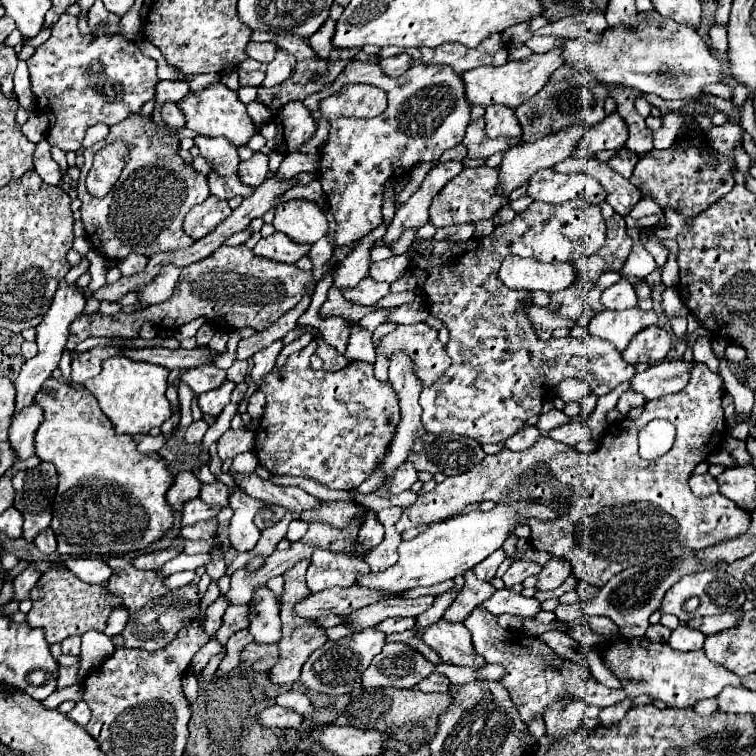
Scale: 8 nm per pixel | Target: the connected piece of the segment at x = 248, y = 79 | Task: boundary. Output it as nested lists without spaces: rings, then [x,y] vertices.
[[[255,70],[255,72],[239,72],[239,84],[241,86],[261,86],[261,80],[265,78],[263,70]]]

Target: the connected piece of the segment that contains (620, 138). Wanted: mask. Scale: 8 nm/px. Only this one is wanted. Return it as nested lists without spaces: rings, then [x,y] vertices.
[[[611,114],[605,116],[601,122],[589,126],[585,130],[585,136],[581,136],[581,144],[573,148],[573,158],[583,156],[595,156],[599,150],[619,150],[627,140],[627,124],[621,120],[621,116]]]

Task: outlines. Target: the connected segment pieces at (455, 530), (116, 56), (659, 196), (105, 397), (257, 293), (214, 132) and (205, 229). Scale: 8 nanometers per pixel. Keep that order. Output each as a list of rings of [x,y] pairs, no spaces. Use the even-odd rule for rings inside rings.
[[[515,502],[515,504],[495,504],[489,512],[469,512],[453,516],[445,522],[427,526],[425,532],[421,532],[415,540],[401,542],[399,544],[399,562],[379,574],[361,574],[359,586],[365,588],[379,588],[389,594],[397,594],[409,588],[417,586],[433,586],[443,580],[455,578],[463,574],[465,570],[475,568],[479,562],[483,562],[489,554],[499,550],[503,542],[515,532],[517,524],[527,524],[531,518],[537,518],[541,522],[557,520],[559,518],[559,502]]]
[[[63,14],[53,26],[51,38],[27,60],[37,112],[49,118],[47,140],[63,152],[79,150],[87,128],[97,122],[107,126],[141,110],[155,96],[157,62],[141,54],[137,44],[123,36],[81,34],[77,16]]]
[[[683,134],[675,140],[675,144],[667,150],[653,150],[645,156],[639,156],[639,162],[633,168],[633,176],[629,178],[643,194],[651,194],[653,200],[665,208],[671,206],[679,210],[683,216],[695,216],[717,202],[733,188],[733,160],[719,160],[719,166],[713,168],[703,160],[703,148],[695,144],[691,134]]]
[[[113,356],[109,360],[103,362],[103,370],[99,376],[83,382],[83,386],[97,398],[101,410],[105,412],[105,416],[113,422],[115,432],[117,434],[147,434],[151,428],[161,426],[169,416],[171,416],[171,404],[165,398],[165,390],[167,390],[167,376],[169,370],[157,364],[149,364],[149,362],[133,362],[125,356]]]
[[[221,246],[217,252],[213,252],[213,256],[183,268],[181,280],[177,282],[177,288],[173,290],[173,296],[167,302],[149,306],[133,314],[103,316],[101,312],[95,312],[89,316],[87,314],[77,316],[77,320],[73,320],[69,328],[69,340],[65,348],[67,352],[73,352],[79,342],[91,336],[137,338],[143,322],[153,322],[163,330],[175,330],[201,316],[213,322],[217,328],[225,324],[225,328],[229,330],[247,328],[247,326],[253,330],[265,330],[279,316],[291,310],[305,296],[305,292],[311,290],[313,290],[313,274],[299,270],[295,264],[265,260],[261,256],[255,256],[253,250],[249,250],[247,246]]]
[[[217,82],[207,86],[201,92],[189,92],[181,102],[179,108],[185,116],[185,126],[189,130],[195,130],[203,136],[225,136],[231,144],[235,146],[243,146],[247,144],[247,140],[255,134],[255,124],[251,122],[251,118],[247,116],[247,108],[243,102],[239,102],[237,94],[233,90],[229,90],[225,84]]]
[[[209,196],[205,202],[197,204],[197,208],[189,210],[189,214],[185,216],[185,222],[183,222],[183,230],[193,240],[199,240],[199,238],[207,236],[209,232],[213,232],[213,228],[217,228],[217,224],[221,224],[221,220],[225,220],[229,216],[229,212],[231,212],[231,208],[229,208],[227,200]]]

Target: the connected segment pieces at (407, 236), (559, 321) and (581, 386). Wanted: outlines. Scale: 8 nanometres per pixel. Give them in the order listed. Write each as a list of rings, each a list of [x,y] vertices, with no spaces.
[[[417,229],[407,230],[399,237],[398,240],[389,245],[389,248],[392,249],[395,256],[407,252],[409,246],[411,246],[414,241],[416,233]]]
[[[531,306],[527,310],[529,320],[533,322],[533,330],[555,330],[555,328],[573,328],[577,324],[577,320],[565,320],[561,316],[557,316],[555,312],[541,308],[541,306]]]
[[[571,378],[571,380],[565,380],[557,386],[559,390],[559,396],[563,402],[581,402],[585,396],[591,394],[591,388],[587,382],[583,380],[577,380],[577,378]]]

